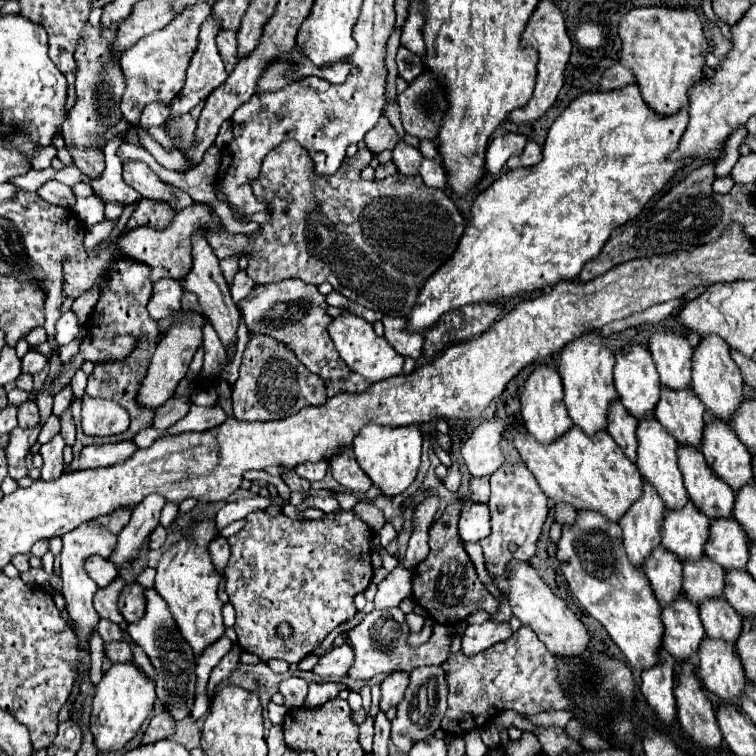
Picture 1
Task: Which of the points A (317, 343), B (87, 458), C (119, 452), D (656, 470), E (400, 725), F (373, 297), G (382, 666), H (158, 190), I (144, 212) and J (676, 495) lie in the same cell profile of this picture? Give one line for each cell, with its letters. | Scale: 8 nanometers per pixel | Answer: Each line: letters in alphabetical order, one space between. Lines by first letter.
A
B C
D J
E
F
G
H
I

